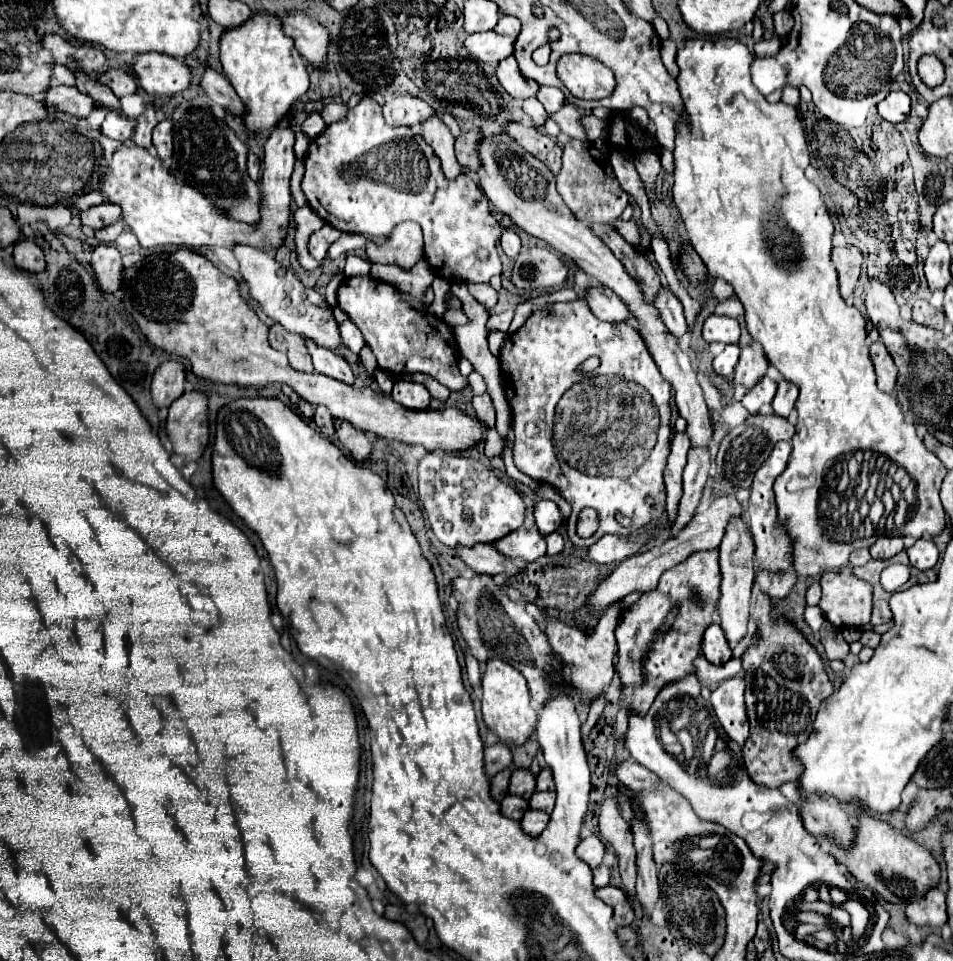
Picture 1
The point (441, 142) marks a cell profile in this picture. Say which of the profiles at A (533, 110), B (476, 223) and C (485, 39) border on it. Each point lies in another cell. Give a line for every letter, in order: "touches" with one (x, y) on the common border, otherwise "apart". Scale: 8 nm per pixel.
A: apart
B: touches (439, 159)
C: apart

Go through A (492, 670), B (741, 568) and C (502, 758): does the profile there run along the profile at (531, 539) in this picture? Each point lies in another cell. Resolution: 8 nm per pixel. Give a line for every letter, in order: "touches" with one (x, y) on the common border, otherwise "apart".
A: apart
B: apart
C: apart

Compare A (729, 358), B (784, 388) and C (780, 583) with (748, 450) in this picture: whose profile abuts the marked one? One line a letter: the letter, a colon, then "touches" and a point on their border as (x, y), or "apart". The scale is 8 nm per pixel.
A: apart
B: touches (780, 415)
C: touches (765, 460)

